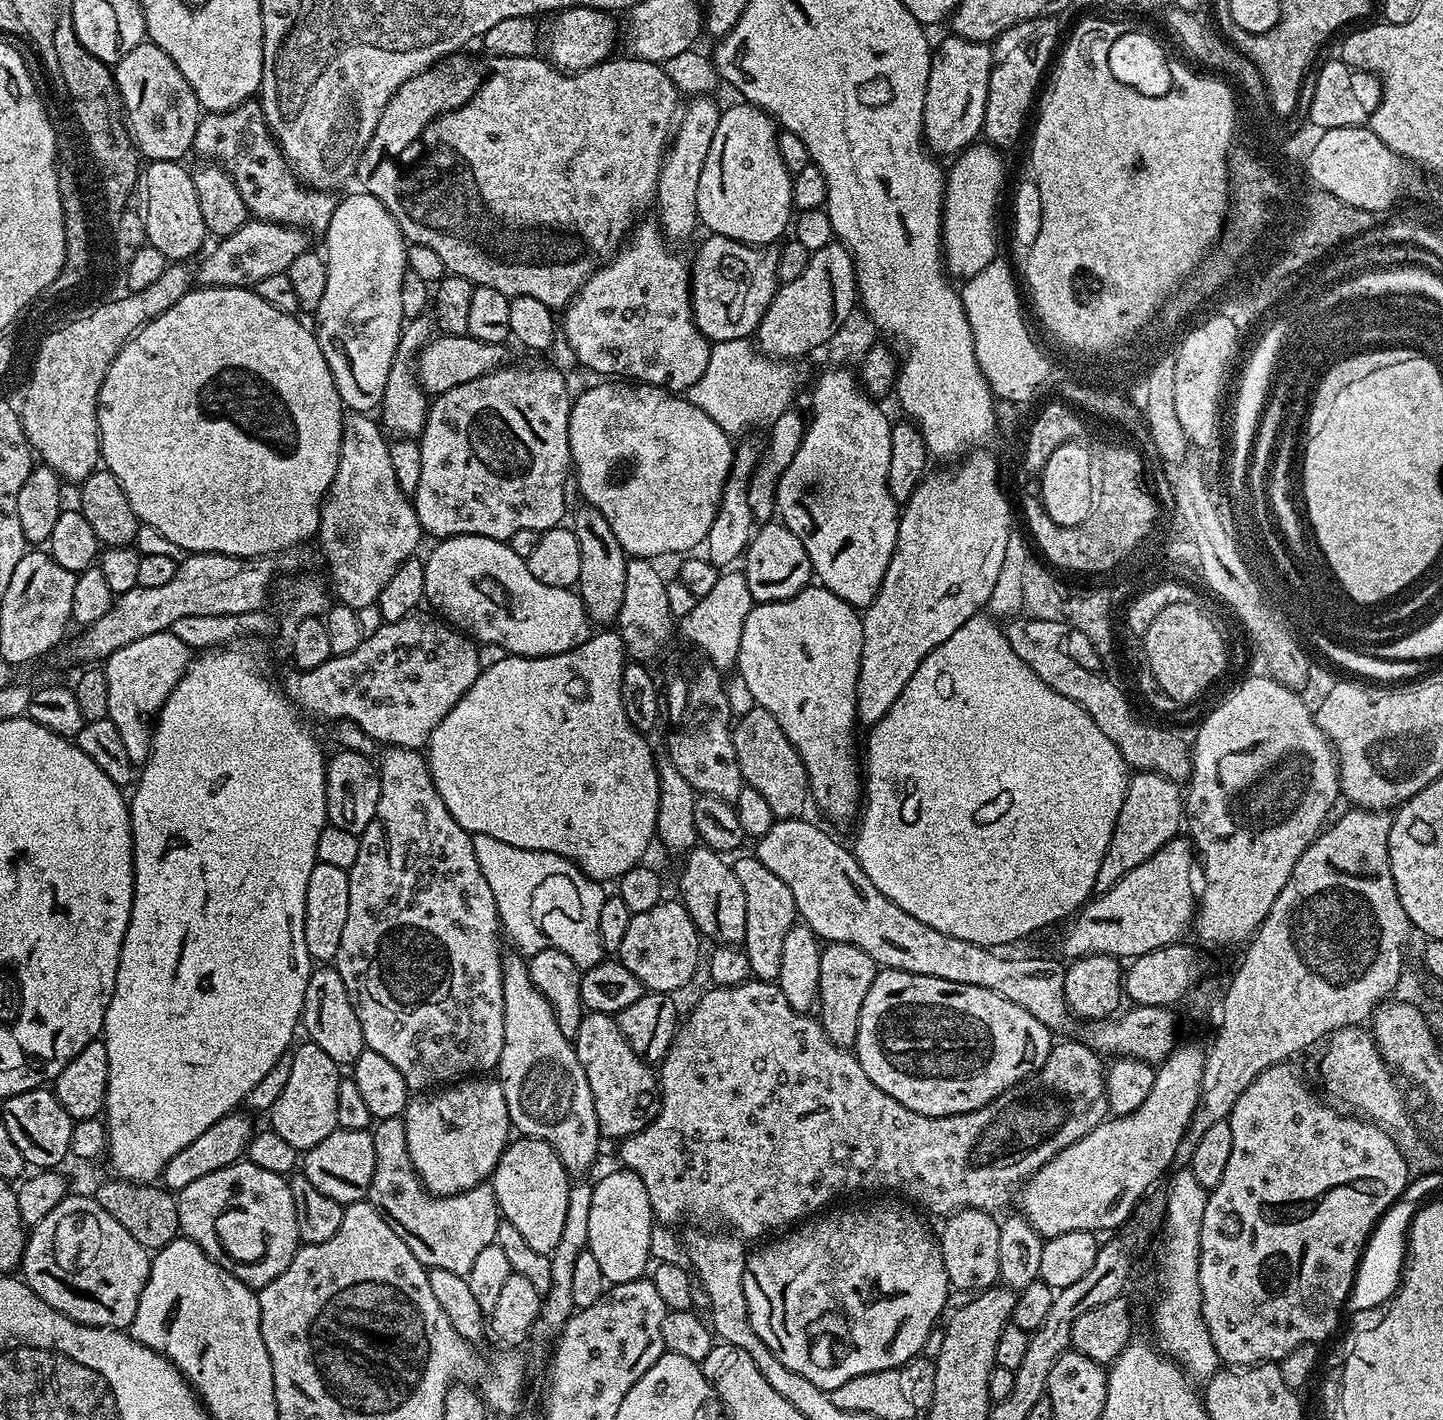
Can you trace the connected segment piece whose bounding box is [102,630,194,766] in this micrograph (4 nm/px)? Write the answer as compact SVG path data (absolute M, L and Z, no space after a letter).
M169 630L150 634L150 638L138 638L103 661L106 687L110 693L108 719L118 726L118 735L130 753L132 764L140 766L148 759L148 751L152 748L152 729L160 715L160 707L166 698L170 698L174 686L178 686L193 659L193 649Z

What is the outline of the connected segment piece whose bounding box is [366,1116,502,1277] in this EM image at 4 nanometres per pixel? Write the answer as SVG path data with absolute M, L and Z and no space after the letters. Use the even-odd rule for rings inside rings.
M395 1116L376 1120L371 1134L374 1138L374 1178L366 1197L368 1203L375 1206L386 1226L410 1246L410 1254L414 1254L425 1268L448 1270L467 1277L479 1252L496 1243L496 1231L502 1222L491 1183L481 1182L475 1188L453 1196L433 1196L424 1189L410 1162L403 1119Z

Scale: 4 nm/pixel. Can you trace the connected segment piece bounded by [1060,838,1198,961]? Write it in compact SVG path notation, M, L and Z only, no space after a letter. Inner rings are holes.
M1177 838L1166 842L1162 850L1150 854L1142 866L1134 866L1134 870L1110 890L1093 895L1071 917L1069 928L1060 940L1061 954L1068 956L1069 961L1089 954L1135 958L1177 943L1183 937L1180 935L1193 927L1198 907L1197 893L1192 893L1194 848L1187 839L1184 840Z

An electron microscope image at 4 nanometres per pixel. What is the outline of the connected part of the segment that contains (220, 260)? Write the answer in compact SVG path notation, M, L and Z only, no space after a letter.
M250 218L238 230L234 230L234 234L223 237L217 243L220 245L201 262L200 268L198 264L194 272L195 279L206 288L255 289L256 284L262 282L262 278L270 278L273 274L287 272L290 262L294 262L294 258L298 258L298 254L309 251L310 244L307 239L309 240L309 237L299 228L289 228L286 224L275 224Z

